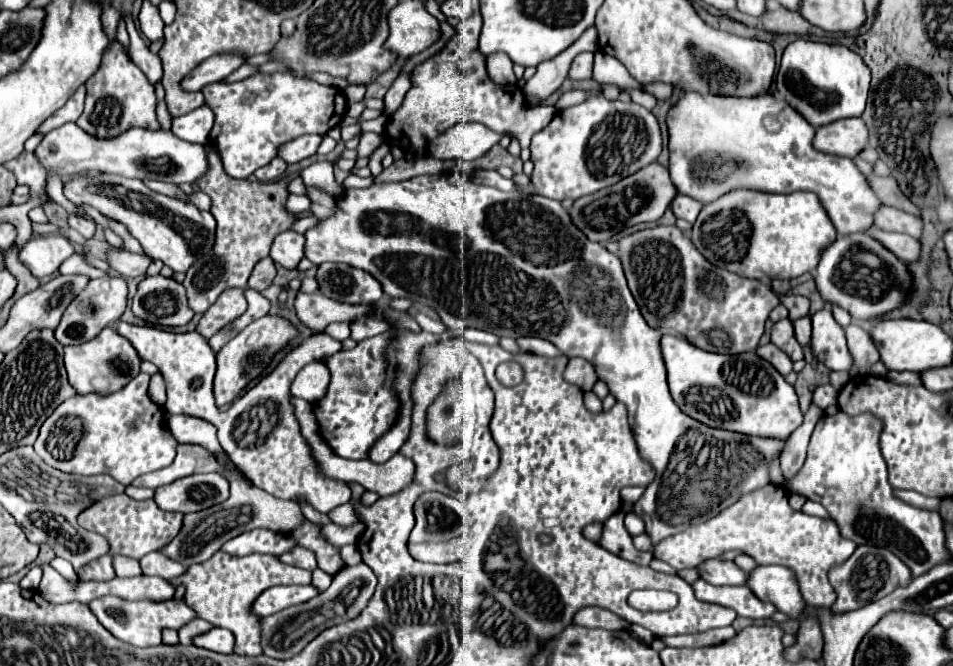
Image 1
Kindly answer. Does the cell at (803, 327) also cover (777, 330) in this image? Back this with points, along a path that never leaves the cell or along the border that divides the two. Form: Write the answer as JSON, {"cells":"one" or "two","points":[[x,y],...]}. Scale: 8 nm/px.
{"cells":"two","points":[[793,322],[796,339],[803,348]]}

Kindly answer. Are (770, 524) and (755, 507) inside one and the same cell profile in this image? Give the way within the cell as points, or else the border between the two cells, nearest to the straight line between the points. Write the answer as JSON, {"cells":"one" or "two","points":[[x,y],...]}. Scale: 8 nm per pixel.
{"cells":"one","points":[[766,513]]}

